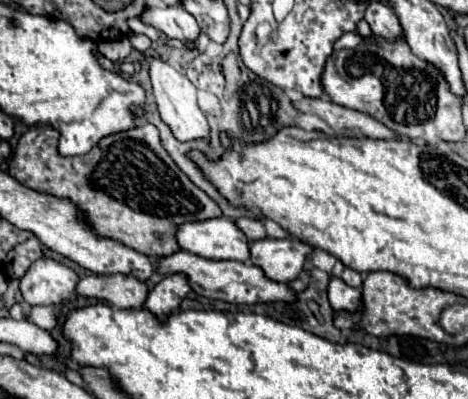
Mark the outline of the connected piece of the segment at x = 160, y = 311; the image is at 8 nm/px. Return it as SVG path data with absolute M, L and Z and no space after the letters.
M169 275L161 283L157 283L153 287L153 291L149 293L143 307L147 311L151 311L157 319L165 321L171 313L175 313L179 309L181 297L177 293L189 293L185 275Z

